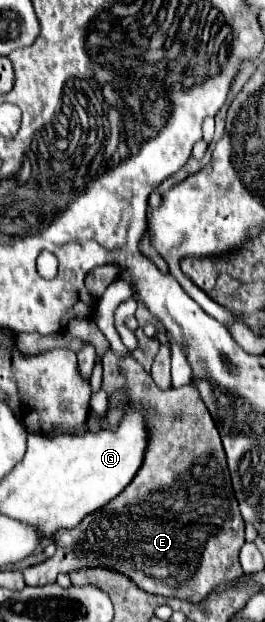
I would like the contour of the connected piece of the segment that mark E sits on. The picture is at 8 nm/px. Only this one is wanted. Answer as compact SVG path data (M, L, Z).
M111 350L103 356L103 390L109 396L117 390L125 392L125 402L109 410L109 416L105 418L107 428L115 428L115 424L119 424L119 416L123 416L123 408L127 408L127 404L143 404L143 408L147 408L147 432L151 432L151 440L147 442L143 468L139 468L135 480L131 480L131 484L115 500L111 500L101 510L85 516L83 524L79 524L77 528L65 530L65 548L57 546L53 558L45 560L43 564L25 568L25 584L43 586L55 582L57 574L61 572L101 566L129 576L139 588L149 594L167 598L177 596L181 600L197 604L217 584L229 582L243 574L239 564L239 550L245 542L243 518L233 494L225 452L213 418L207 412L195 386L189 384L183 388L159 390L153 378L141 368L135 358L119 358Z

